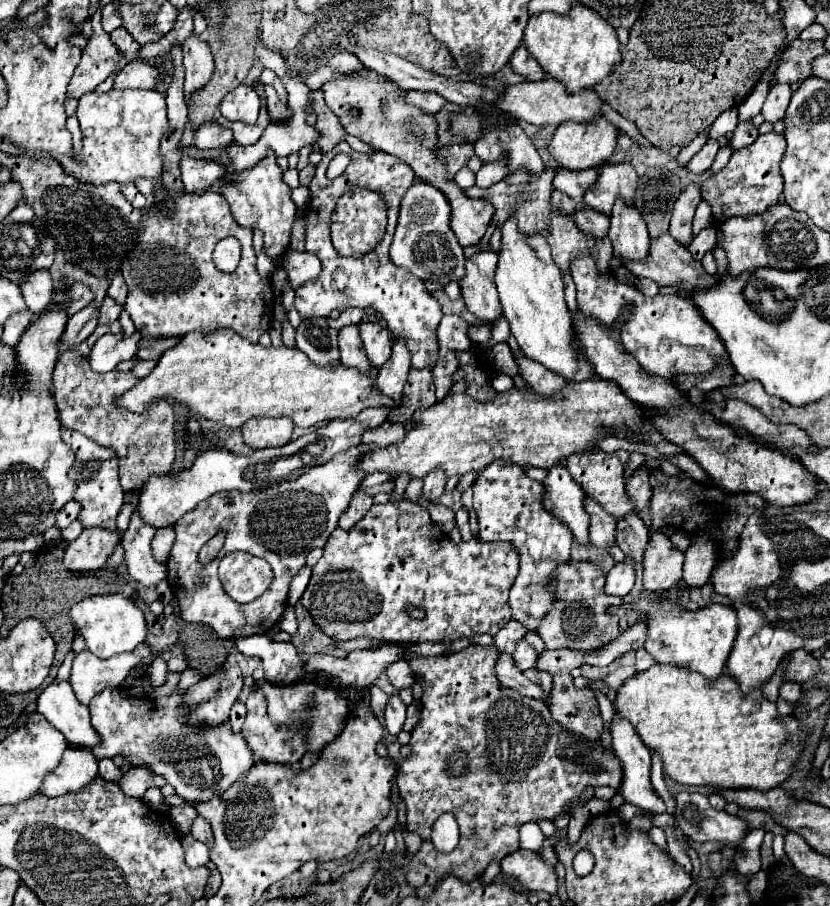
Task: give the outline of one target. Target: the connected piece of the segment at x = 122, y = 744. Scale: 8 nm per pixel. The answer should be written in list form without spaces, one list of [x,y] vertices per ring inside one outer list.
[[[169,674],[167,682],[161,688],[151,688],[149,682],[134,682],[130,686],[117,686],[105,688],[101,694],[97,694],[91,700],[91,722],[97,734],[101,736],[101,744],[93,748],[93,754],[101,760],[105,756],[113,758],[115,754],[121,754],[129,758],[131,766],[151,766],[155,774],[161,774],[167,778],[167,782],[175,788],[175,792],[185,802],[207,802],[215,798],[215,794],[223,794],[231,784],[235,784],[247,770],[253,766],[253,754],[247,748],[241,734],[233,734],[229,724],[223,724],[219,728],[207,728],[207,730],[193,730],[187,726],[185,714],[181,712],[181,698],[183,692],[177,692],[179,674]]]

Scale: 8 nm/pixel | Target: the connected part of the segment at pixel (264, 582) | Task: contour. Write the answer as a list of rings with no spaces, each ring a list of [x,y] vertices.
[[[245,552],[227,554],[219,564],[219,578],[225,592],[237,602],[251,602],[265,592],[272,581],[270,565]]]

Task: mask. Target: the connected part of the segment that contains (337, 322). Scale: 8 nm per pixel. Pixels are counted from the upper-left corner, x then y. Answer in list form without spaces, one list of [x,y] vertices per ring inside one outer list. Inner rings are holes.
[[[348,308],[341,313],[341,316],[338,319],[328,317],[328,324],[331,326],[331,328],[336,328],[337,330],[351,324],[358,325],[364,314],[365,311],[363,309],[360,310],[359,308]]]

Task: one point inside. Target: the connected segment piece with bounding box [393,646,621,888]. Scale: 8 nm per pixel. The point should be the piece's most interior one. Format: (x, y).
(522, 766)

